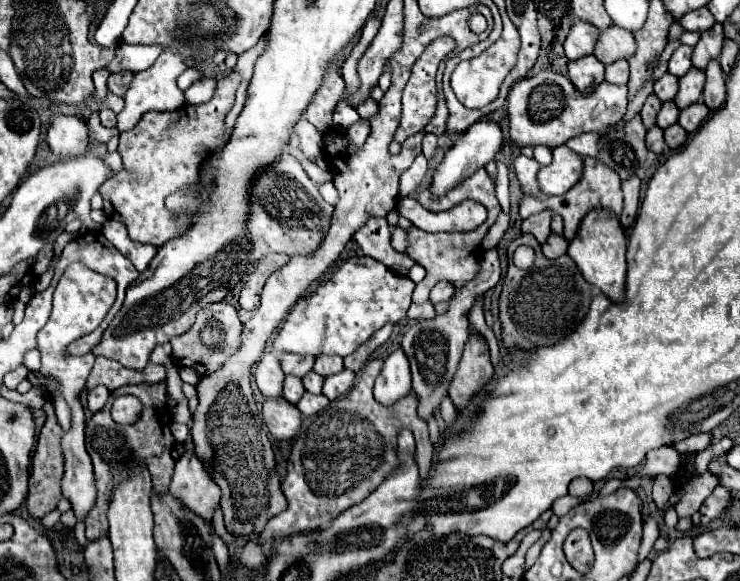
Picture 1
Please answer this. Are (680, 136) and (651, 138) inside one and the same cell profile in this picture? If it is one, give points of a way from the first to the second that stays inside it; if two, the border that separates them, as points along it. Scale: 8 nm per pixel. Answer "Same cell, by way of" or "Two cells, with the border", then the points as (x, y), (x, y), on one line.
Two cells, with the border (663, 130), (665, 146), (667, 149)

